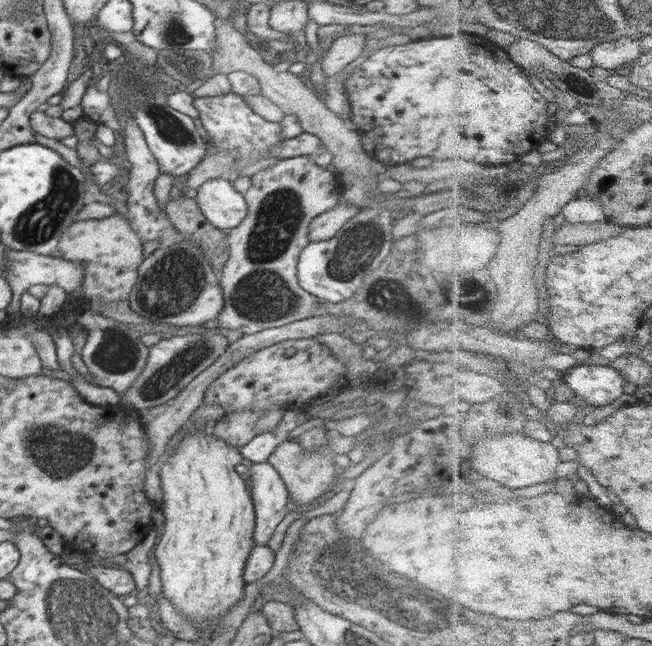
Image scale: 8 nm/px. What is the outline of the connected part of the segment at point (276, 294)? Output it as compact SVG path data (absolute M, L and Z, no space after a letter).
M295 156L279 160L250 178L251 186L243 196L248 205L246 218L237 227L228 230L226 242L229 257L221 272L220 284L226 290L224 306L217 317L219 326L240 331L244 335L254 334L267 328L286 326L291 322L311 318L323 312L323 302L307 293L297 279L297 262L308 246L309 224L323 212L332 210L341 200L338 194L338 175L317 166L313 157Z

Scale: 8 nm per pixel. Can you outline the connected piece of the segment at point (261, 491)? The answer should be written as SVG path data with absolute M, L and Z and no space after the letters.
M268 461L247 463L250 472L250 496L254 501L255 530L252 536L258 546L266 546L276 526L288 514L289 492L278 471Z

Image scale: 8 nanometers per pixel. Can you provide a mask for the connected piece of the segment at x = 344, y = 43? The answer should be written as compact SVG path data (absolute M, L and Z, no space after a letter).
M354 33L354 36L334 40L321 62L324 76L336 75L361 56L366 50L367 39L367 36Z

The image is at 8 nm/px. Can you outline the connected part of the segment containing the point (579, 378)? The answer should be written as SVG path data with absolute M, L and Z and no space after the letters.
M578 363L567 373L571 388L596 407L608 406L626 392L627 378L610 365Z

